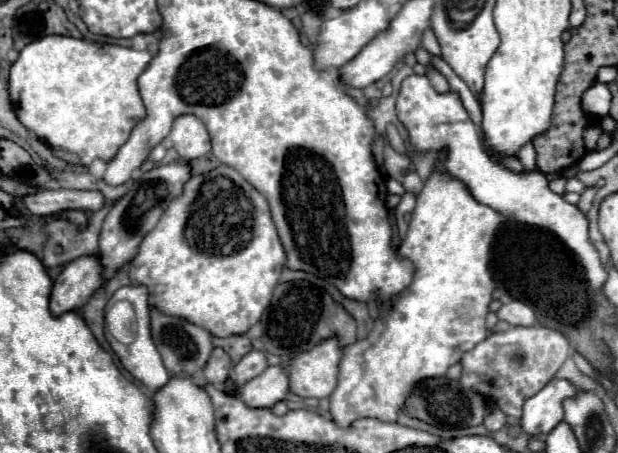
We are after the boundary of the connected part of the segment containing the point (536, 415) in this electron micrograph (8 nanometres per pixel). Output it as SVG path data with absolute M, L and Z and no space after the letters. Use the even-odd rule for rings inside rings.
M554 378L536 396L524 402L524 414L520 420L522 430L528 436L550 434L564 418L564 400L574 398L580 390L564 378Z

